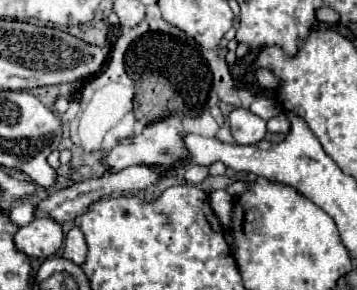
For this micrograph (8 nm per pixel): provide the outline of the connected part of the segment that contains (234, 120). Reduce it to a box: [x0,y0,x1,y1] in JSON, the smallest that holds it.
[227,108,267,144]

